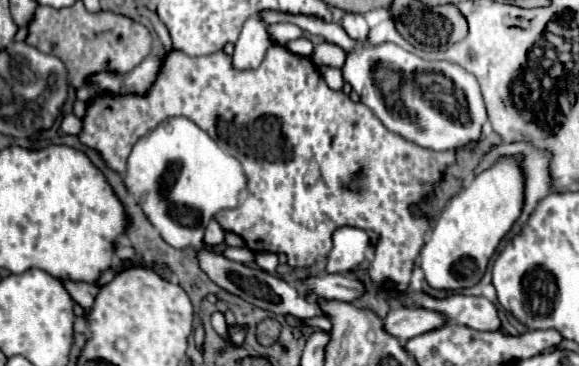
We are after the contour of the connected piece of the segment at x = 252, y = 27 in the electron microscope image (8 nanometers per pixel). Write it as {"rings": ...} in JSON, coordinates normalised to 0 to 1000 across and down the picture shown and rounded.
{"rings":[[[434,44],[413,93],[413,109],[406,115],[402,137],[402,186],[409,191],[434,191],[444,186],[454,158],[461,131],[472,115],[461,104],[461,71],[447,60],[447,44]]]}

